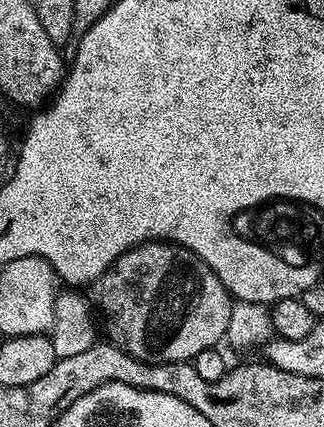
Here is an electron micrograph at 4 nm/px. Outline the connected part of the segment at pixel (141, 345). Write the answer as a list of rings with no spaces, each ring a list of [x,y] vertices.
[[[150,240],[127,250],[101,277],[100,288],[108,339],[148,364],[183,364],[193,361],[203,350],[218,347],[225,340],[235,303],[207,262],[185,248],[160,240]]]

